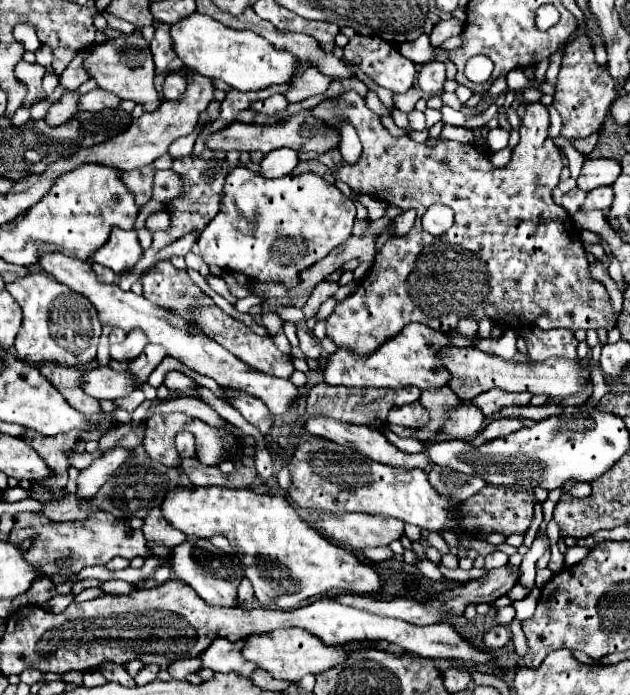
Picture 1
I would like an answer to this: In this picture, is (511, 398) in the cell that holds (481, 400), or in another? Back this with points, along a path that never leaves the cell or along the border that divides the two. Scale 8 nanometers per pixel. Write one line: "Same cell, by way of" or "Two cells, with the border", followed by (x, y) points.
Same cell, by way of (488, 398)

